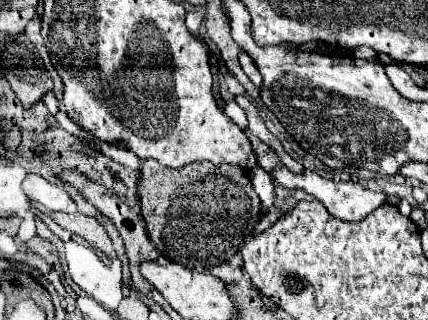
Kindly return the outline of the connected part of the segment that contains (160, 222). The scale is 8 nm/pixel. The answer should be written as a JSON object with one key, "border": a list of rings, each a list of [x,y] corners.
{"border":[[[146,159],[140,167],[138,199],[142,207],[142,217],[148,227],[148,235],[156,245],[158,253],[170,261],[176,261],[194,271],[210,271],[214,265],[226,263],[240,251],[240,245],[254,235],[254,229],[262,217],[260,197],[252,189],[250,173],[232,165],[208,165],[192,163],[180,169],[160,167],[156,161]]]}

